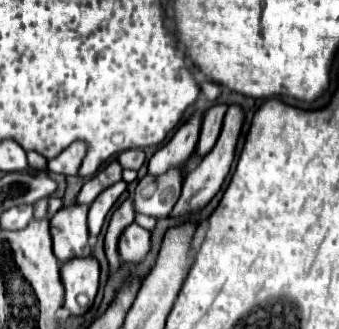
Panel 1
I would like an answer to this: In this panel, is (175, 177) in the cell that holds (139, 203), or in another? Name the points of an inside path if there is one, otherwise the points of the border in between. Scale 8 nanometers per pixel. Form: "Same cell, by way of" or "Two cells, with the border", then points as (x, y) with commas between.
Same cell, by way of (145, 206), (156, 197)

